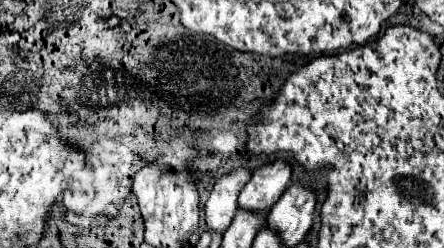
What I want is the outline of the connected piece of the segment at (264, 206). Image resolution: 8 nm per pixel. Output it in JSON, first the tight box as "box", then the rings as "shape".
{"box":[238,160,292,232],"shape":[[[276,160],[274,164],[262,166],[258,172],[254,172],[244,190],[240,192],[238,206],[264,218],[264,224],[258,228],[258,232],[266,228],[268,212],[280,200],[282,192],[288,188],[290,174],[292,174],[290,166],[282,160]]]}

